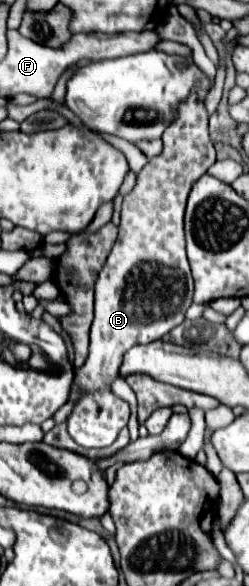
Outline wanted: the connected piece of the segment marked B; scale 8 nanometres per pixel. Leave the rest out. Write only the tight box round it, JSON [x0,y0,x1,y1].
[66,94,216,448]

